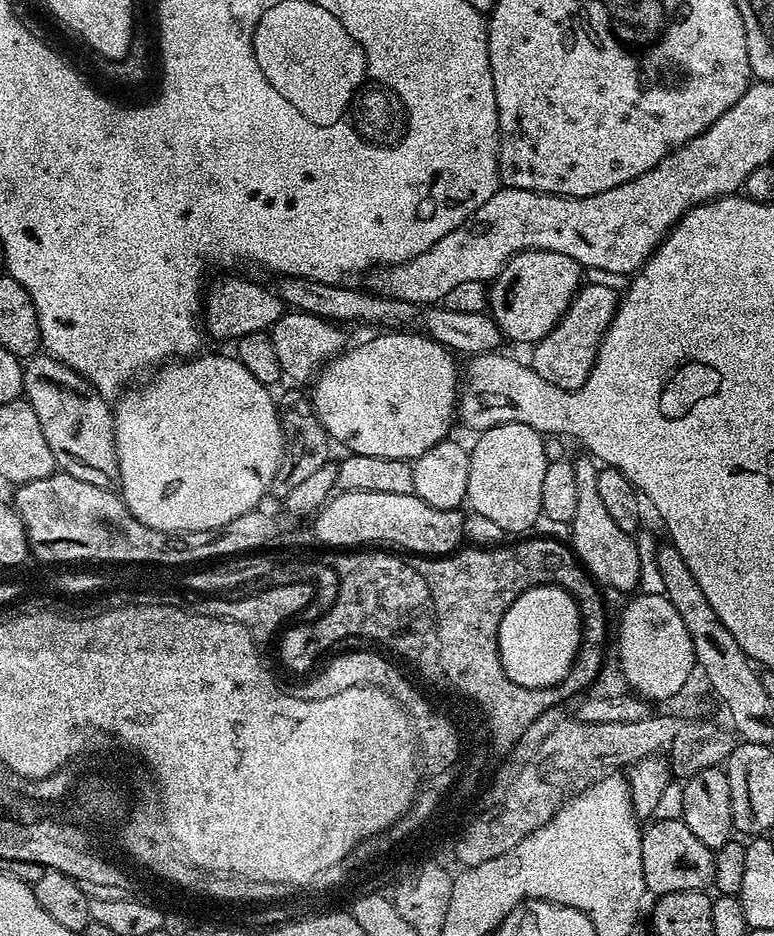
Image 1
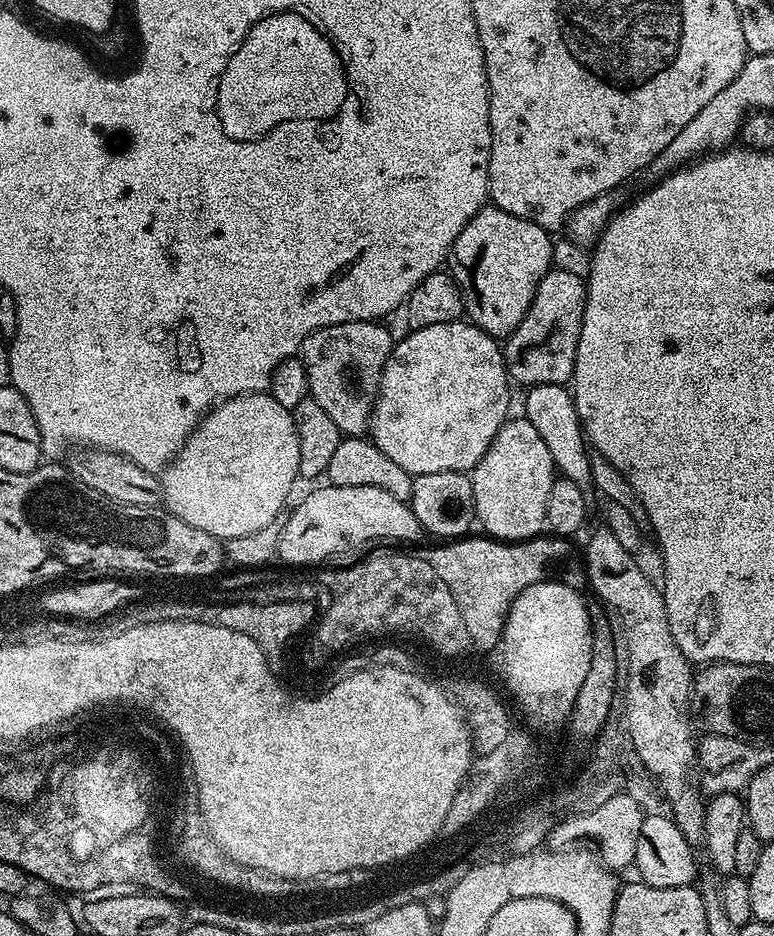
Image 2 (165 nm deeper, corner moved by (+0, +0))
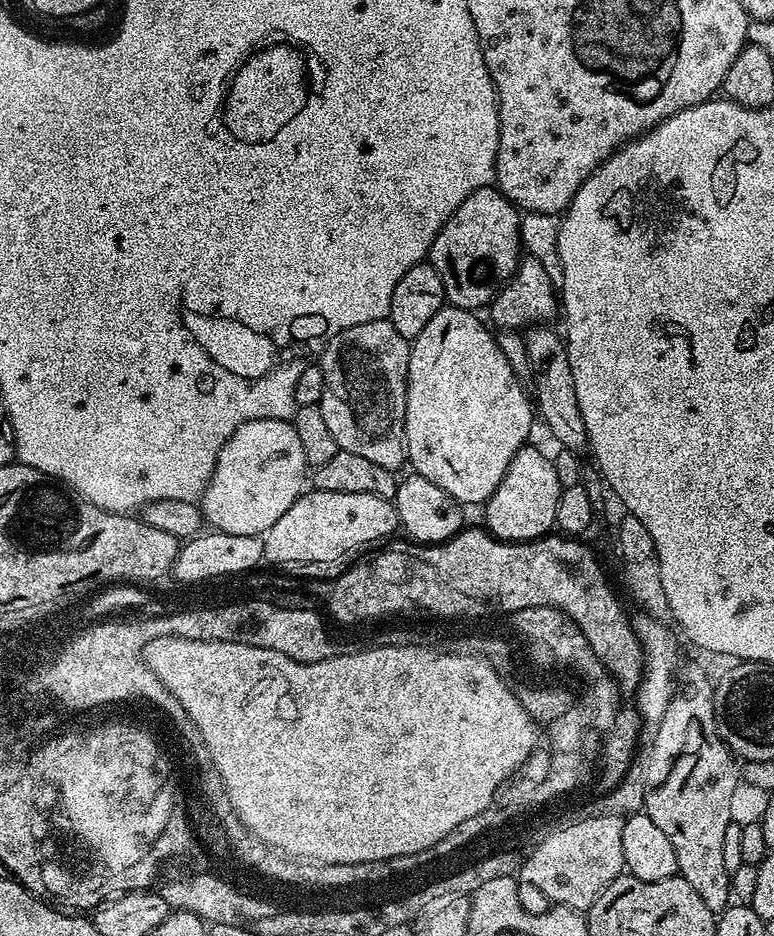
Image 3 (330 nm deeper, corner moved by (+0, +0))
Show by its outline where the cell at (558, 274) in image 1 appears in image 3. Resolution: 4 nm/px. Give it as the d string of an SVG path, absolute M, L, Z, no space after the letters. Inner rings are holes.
M495 186L479 188L454 210L454 214L442 226L442 230L434 238L432 249L428 251L427 259L438 270L442 278L442 286L447 303L453 308L469 310L487 309L496 297L501 287L512 279L522 259L520 241L521 213L515 204L511 204Z

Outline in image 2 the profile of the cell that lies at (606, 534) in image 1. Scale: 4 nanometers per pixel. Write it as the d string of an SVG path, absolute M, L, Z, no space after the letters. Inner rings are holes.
M534 384L527 389L524 396L523 419L538 430L542 442L546 442L556 464L556 471L561 477L577 484L579 488L588 490L593 487L591 478L590 448L586 443L584 425L576 412L576 401L573 393L563 384Z

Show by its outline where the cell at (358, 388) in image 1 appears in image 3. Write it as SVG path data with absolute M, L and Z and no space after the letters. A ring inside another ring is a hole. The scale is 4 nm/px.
M445 306L438 310L438 314L434 314L434 318L430 318L430 323L422 329L422 334L418 334L415 340L411 341L408 389L406 390L404 446L407 463L410 468L412 464L411 471L415 475L430 478L430 482L434 482L434 486L442 486L442 490L446 490L446 494L453 496L461 506L469 506L468 504L483 506L488 503L488 500L494 494L494 490L498 490L498 482L502 482L514 454L518 454L518 450L529 443L528 435L532 432L532 416L534 418L534 400L529 389L514 374L506 354L502 354L502 350L498 346L495 335L491 331L488 333L489 325L487 323L484 325L476 316L479 315L467 308Z

